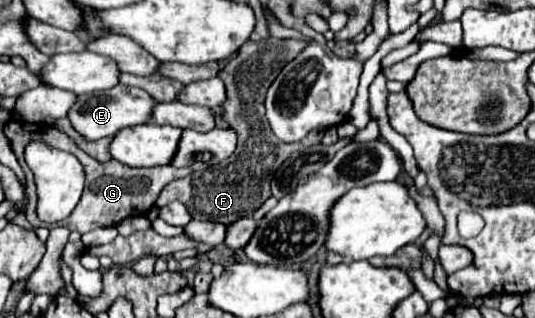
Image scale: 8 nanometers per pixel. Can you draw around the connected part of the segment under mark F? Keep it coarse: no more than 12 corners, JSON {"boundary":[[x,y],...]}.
{"boundary":[[304,40],[244,42],[218,74],[228,160],[170,182],[194,220],[230,226],[270,198],[292,152],[264,118],[264,96]]}

